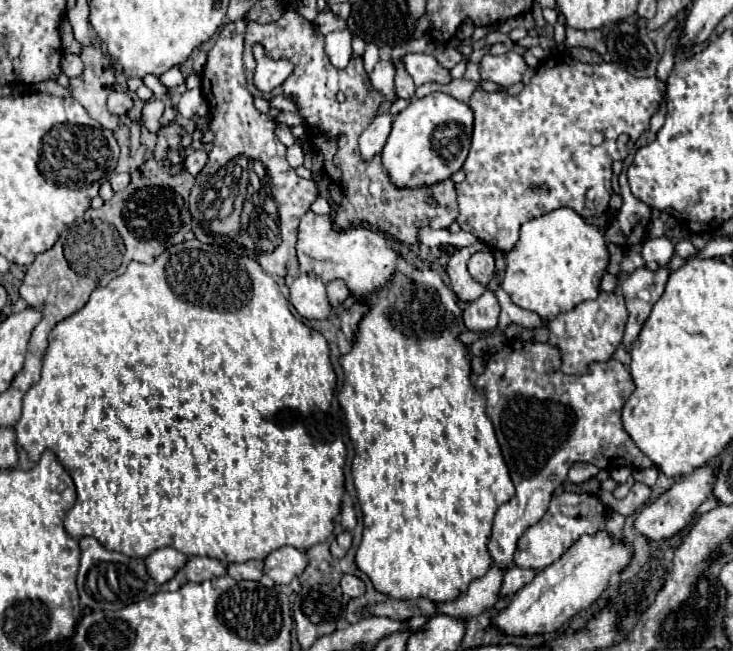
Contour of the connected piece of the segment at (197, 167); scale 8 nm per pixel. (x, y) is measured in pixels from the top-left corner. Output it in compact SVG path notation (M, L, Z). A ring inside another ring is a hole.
M193 151L185 159L185 167L191 175L197 175L205 167L205 163L207 163L207 153L205 151Z

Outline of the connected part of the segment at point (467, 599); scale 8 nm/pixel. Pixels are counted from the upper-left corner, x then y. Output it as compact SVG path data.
M493 565L487 571L487 575L475 579L461 597L439 605L437 611L459 617L459 619L469 619L469 617L475 617L475 615L487 611L487 607L491 607L497 601L499 587L503 583L503 573L505 573L503 569Z

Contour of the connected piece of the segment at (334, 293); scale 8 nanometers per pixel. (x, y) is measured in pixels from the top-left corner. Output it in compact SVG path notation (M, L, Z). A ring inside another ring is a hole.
M335 279L335 281L327 283L327 297L329 297L329 303L335 307L349 297L349 289L341 279Z

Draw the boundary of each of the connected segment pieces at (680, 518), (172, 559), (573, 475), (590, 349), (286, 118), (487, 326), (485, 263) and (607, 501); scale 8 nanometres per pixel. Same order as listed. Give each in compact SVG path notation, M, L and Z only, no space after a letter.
M703 465L703 467L697 467L693 473L681 477L679 481L673 483L673 487L669 491L665 491L663 495L659 495L657 501L653 501L651 505L647 505L637 521L635 521L635 527L649 539L669 539L673 535L677 535L681 529L685 529L687 525L691 525L693 517L695 517L695 511L697 507L707 501L709 497L713 497L713 485L715 485L715 479L717 479L717 473L713 467L709 465Z
M163 547L157 549L155 553L151 553L145 559L145 567L149 571L149 575L159 583L167 583L169 579L175 577L175 573L187 563L187 555L183 555L181 551L173 549L173 547Z
M575 463L569 469L569 481L583 483L583 481L589 481L591 477L595 477L597 473L599 473L599 469L593 463Z
M601 291L597 299L585 301L575 309L559 313L551 321L545 321L545 327L549 329L547 343L557 347L561 353L559 371L567 375L581 375L589 371L591 363L609 361L623 339L625 323L627 323L627 309L625 309L623 297L617 293L605 293L605 291Z
M280 112L279 115L275 118L275 120L278 123L284 123L289 127L297 126L297 125L303 125L306 127L305 121L299 117L299 115L296 115L296 113L293 112Z
M487 289L481 297L471 301L463 311L465 327L471 331L493 331L499 319L499 301L495 291Z
M477 251L477 253L473 253L469 257L467 265L469 265L471 277L481 281L481 283L489 283L491 277L495 275L495 265L493 265L491 251Z
M635 483L625 499L616 499L611 492L604 490L599 490L597 496L607 508L613 509L621 515L631 515L649 501L651 489L645 483Z

